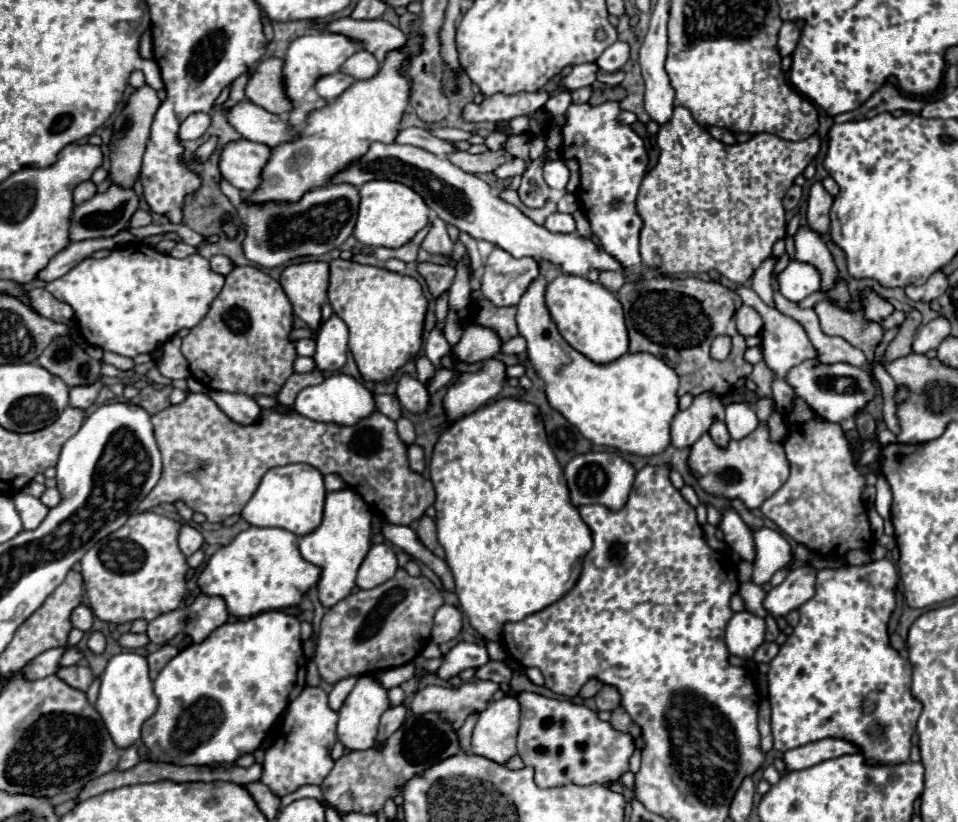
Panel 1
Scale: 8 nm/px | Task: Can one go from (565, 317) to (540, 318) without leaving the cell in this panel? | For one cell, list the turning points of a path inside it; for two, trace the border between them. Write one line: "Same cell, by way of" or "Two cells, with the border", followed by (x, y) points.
Two cells, with the border (549, 283), (545, 299), (548, 310), (558, 327), (558, 332), (574, 350), (577, 350), (580, 354), (596, 363)

